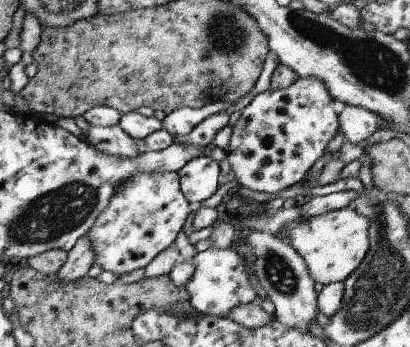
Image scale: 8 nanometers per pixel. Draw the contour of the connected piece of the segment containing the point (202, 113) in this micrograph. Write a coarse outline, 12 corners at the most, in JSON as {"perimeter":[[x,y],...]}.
{"perimeter":[[236,101],[209,102],[200,109],[178,107],[161,119],[171,136],[188,132]]}

